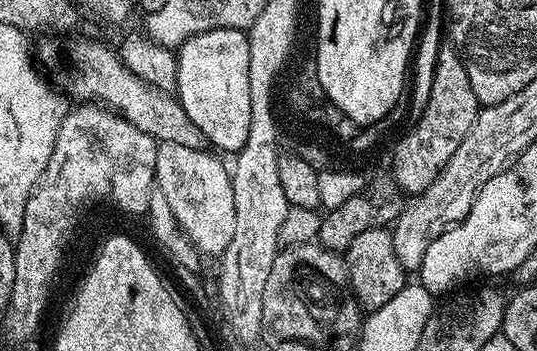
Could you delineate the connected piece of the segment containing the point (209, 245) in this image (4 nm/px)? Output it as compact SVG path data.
M165 142L156 151L156 181L155 185L166 196L166 204L170 204L170 212L174 212L174 220L184 229L184 234L192 241L193 246L201 255L223 255L224 249L234 237L234 188L232 187L232 174L229 167L224 167L215 153L208 154L207 149L195 150L182 148L182 144Z

